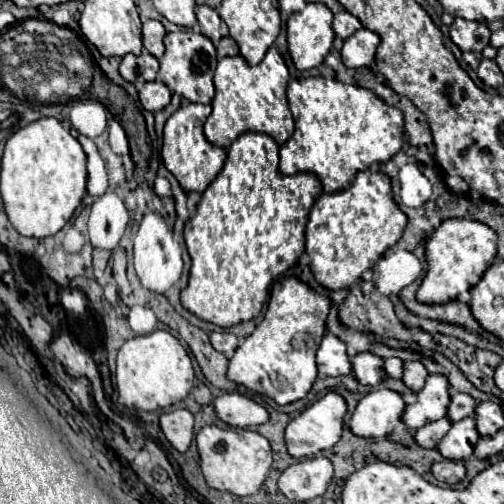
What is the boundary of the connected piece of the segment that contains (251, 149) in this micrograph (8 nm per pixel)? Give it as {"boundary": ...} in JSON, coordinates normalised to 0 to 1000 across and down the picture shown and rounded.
{"boundary":[[[514,262],[478,266],[450,298],[442,337],[403,381],[387,429],[367,444],[367,480],[383,528],[375,540],[375,563],[359,579],[359,603],[379,623],[438,651],[510,631],[542,556],[569,540],[605,500],[605,444],[621,401],[637,385],[641,369],[629,349],[613,341],[565,349],[554,341],[554,290],[538,270]]]}

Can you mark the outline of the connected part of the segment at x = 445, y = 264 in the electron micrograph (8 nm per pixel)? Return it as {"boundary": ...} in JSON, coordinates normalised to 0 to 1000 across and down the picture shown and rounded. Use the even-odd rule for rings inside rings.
{"boundary":[[[899,433],[883,437],[847,476],[847,544],[827,575],[827,595],[839,603],[887,603],[899,599],[911,583],[931,579],[974,528],[986,508],[986,464],[946,440]]]}

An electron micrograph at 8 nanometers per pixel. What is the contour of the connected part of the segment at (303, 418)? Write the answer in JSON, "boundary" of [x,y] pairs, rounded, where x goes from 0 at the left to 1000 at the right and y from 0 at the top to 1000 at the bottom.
{"boundary":[[[649,778],[641,790],[621,798],[609,813],[601,813],[593,825],[585,825],[569,849],[565,849],[565,877],[569,877],[569,897],[581,909],[613,909],[633,901],[637,893],[649,893],[665,885],[677,869],[681,853],[681,825],[688,817],[685,794],[669,778]]]}

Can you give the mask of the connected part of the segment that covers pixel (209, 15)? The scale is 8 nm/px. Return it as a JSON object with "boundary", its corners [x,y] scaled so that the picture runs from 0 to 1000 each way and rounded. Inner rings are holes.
{"boundary":[[[391,12],[391,44],[399,52],[399,67],[411,71],[423,87],[435,87],[435,79],[454,67],[450,48],[438,40],[427,16]]]}

